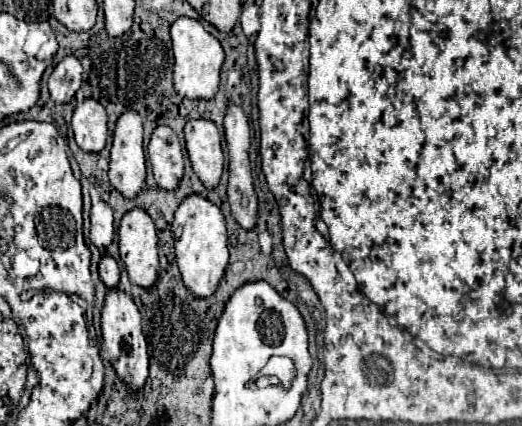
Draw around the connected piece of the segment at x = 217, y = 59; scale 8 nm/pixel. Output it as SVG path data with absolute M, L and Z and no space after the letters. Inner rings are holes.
M178 18L172 28L172 50L174 50L174 90L180 96L192 98L192 100L210 100L216 96L220 88L220 68L224 62L224 50L220 42L204 30L204 26L198 20L192 18Z

